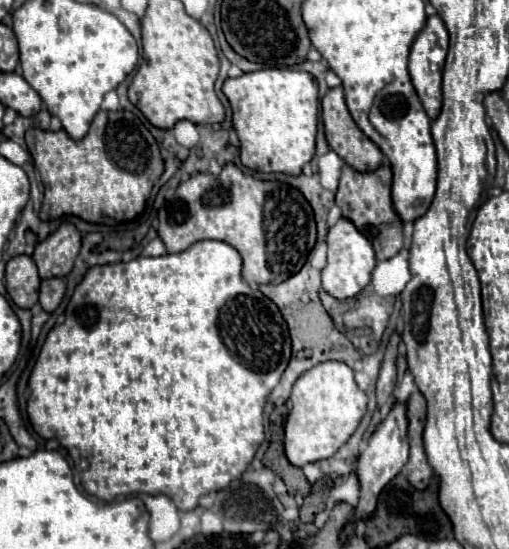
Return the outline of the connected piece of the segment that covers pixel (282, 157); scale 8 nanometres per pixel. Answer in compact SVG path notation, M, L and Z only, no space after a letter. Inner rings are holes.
M289 67L263 68L257 72L247 72L239 78L227 78L223 92L233 108L233 126L241 142L241 162L251 170L261 172L283 172L301 174L303 164L315 156L315 136L317 136L317 82L309 72L299 72Z

